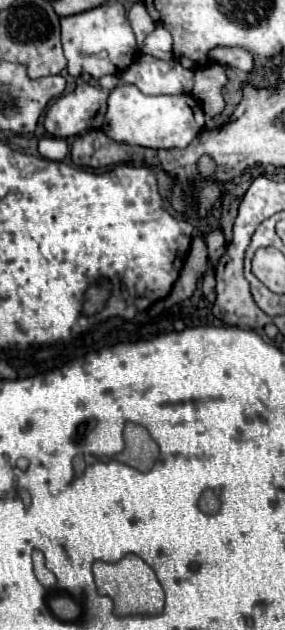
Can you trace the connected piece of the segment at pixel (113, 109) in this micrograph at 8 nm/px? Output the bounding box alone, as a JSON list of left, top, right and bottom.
[104,84,204,148]

